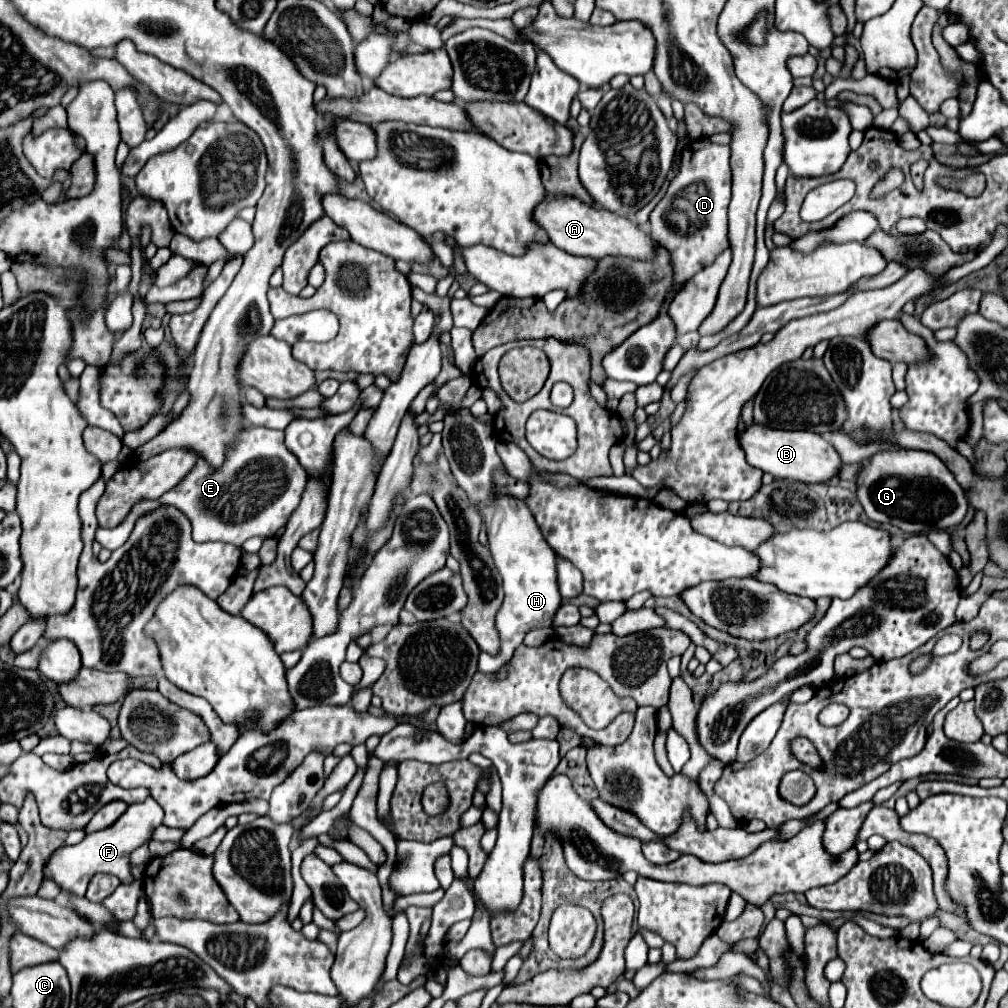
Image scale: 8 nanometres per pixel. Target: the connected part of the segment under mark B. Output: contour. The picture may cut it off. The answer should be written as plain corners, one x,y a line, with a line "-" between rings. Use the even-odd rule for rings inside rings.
753,423
739,431
739,443
745,451
747,461
761,469
763,473
771,473
777,479
791,479
801,483
825,483
837,475
841,467
839,453
831,443
827,443
821,435
811,431
783,431
767,425

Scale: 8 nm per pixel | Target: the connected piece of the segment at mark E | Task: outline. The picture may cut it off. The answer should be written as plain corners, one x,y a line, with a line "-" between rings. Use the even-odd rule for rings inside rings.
247,425
239,433
239,441
231,445
221,467
207,465
203,457
195,467
163,497
149,501
141,499
129,511
129,515
113,529
97,529
97,541
109,549
119,549
131,535
135,521
159,507
177,507
187,515
193,527
193,541
223,541
241,547
251,537
273,537
279,527
287,523
287,517
297,509
301,493
307,483
307,473
299,465
299,459
285,447
285,433

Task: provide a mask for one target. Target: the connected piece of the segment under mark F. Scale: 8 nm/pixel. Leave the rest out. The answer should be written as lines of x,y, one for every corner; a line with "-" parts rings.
147,797
141,803
129,805
127,811
119,817
119,821
115,825
107,827
105,831
87,835
81,843
77,843
73,847
57,849
45,867
45,877
55,879
63,891
73,891
75,895
85,895
87,883
91,881
91,877
95,873
111,873
111,875
119,877
121,883
129,883
129,881
133,881
133,877
129,873
131,851
135,847
143,845
145,841
149,841
153,829
157,825
161,825
161,821
163,821
163,809
153,797

